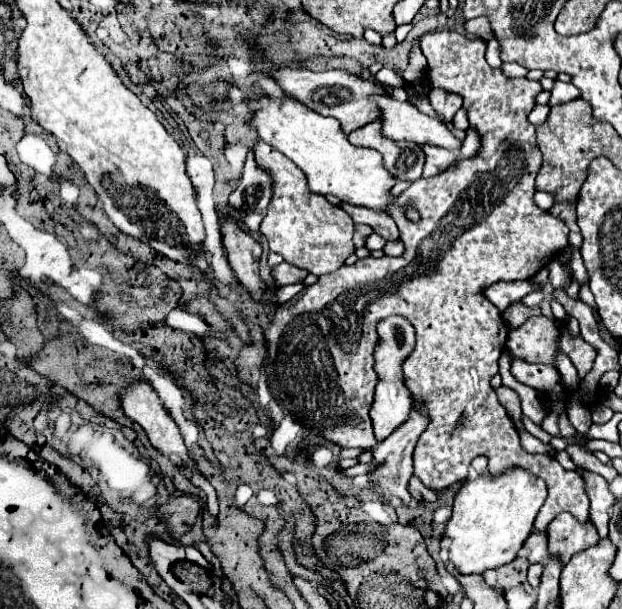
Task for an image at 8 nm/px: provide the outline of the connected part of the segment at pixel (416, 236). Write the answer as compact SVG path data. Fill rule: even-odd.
M441 30L441 32L429 32L425 36L419 38L421 42L421 50L429 62L429 68L425 72L425 78L423 78L423 86L427 88L439 88L439 90L445 90L449 94L455 94L459 98L463 98L463 110L467 112L467 118L469 118L469 126L479 134L481 138L481 146L479 146L479 152L471 158L459 158L449 170L443 170L439 172L437 176L431 176L431 178L419 178L415 180L403 194L399 194L391 204L389 204L389 214L391 218L395 220L397 228L399 228L399 242L405 246L405 252L397 258L363 258L363 260L357 260L355 264L347 266L343 264L341 268L337 268L335 272L329 272L329 274L323 274L319 276L319 280L313 284L313 286L307 286L303 288L293 300L285 302L283 306L279 306L275 310L275 316L271 320L271 324L263 330L263 338L265 338L265 346L267 346L267 366L265 366L265 372L267 372L267 386L269 386L269 392L271 396L279 402L279 406L287 408L295 420L309 432L309 436L315 436L315 438L323 438L325 442L331 442L331 444L337 444L339 448L361 448L361 450L371 450L375 446L375 436L373 436L373 428L371 428L371 418L369 418L369 408L373 404L373 396L375 396L375 388L377 388L377 382L379 382L379 376L375 372L375 346L379 344L379 334L377 334L377 324L381 320L385 320L387 316L403 316L407 318L413 328L415 328L415 346L411 350L411 354L403 360L401 364L401 374L403 374L403 384L407 386L409 394L411 394L411 400L415 402L415 408L419 414L425 414L429 416L429 424L427 428L423 430L423 434L419 436L417 444L415 444L415 450L413 450L413 466L415 466L415 474L421 478L421 482L433 490L433 492L439 492L439 490L445 490L445 488L451 488L455 484L465 484L469 480L469 466L471 462L477 458L477 456L485 456L489 460L489 472L493 476L499 476L499 474L505 474L507 470L511 468L525 468L529 470L531 474L535 474L537 478L545 480L547 484L547 500L543 504L543 508L539 510L537 518L535 518L535 524L533 524L533 530L531 532L547 532L549 524L555 520L555 516L559 516L561 512L569 512L577 522L585 524L591 516L589 516L589 500L583 492L583 480L579 478L577 472L573 470L565 470L557 460L555 456L547 456L547 454L529 454L521 448L521 440L519 440L519 432L513 424L513 420L507 416L505 408L499 404L495 392L493 392L493 386L491 386L491 378L497 374L497 360L499 360L499 354L503 352L505 348L505 342L507 342L507 334L509 334L509 328L501 316L499 310L495 310L495 306L487 300L485 296L485 290L491 286L491 284L497 284L497 282L511 282L511 280L527 280L531 278L537 270L541 270L549 260L553 260L557 256L557 252L561 252L561 248L567 246L567 226L559 220L559 218L553 218L549 216L545 210L537 208L533 204L533 194L535 194L535 176L541 168L541 152L539 152L539 146L535 142L535 126L529 124L527 120L527 114L529 110L533 108L533 98L535 94L541 92L541 84L539 82L531 82L527 78L507 78L501 68L491 68L487 62L485 62L485 42L483 40L475 40L475 36L463 36L459 32L449 32L449 30ZM407 208L413 208L419 212L419 220L409 220L405 216Z

